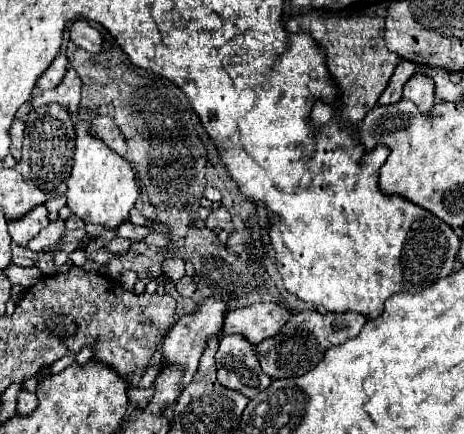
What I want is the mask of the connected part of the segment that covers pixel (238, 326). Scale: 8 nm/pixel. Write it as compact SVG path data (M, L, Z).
M257 303L229 311L221 327L221 335L241 335L249 343L259 343L273 337L281 325L291 319L291 313L277 303Z

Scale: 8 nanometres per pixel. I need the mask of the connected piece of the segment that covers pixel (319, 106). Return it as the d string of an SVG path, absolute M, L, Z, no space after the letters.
M317 101L315 105L313 105L313 111L311 111L311 119L313 119L313 123L315 125L325 125L327 121L331 121L335 115L333 115L333 107L331 105L325 105L325 103L321 103L321 101Z

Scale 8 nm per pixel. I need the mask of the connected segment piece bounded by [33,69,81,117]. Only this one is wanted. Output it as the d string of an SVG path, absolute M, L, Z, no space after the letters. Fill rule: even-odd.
M67 69L63 81L49 91L37 91L33 97L33 107L45 105L45 103L61 103L69 109L69 113L75 117L79 109L79 99L81 99L81 79L75 73L75 69Z

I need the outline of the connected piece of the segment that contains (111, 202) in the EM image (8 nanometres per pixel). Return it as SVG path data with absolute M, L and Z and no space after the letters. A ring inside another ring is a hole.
M79 121L75 129L77 129L75 139L77 149L73 171L65 191L67 207L73 211L73 215L83 219L85 223L103 225L105 229L115 231L121 223L129 221L129 211L133 209L139 197L135 173L123 157L117 157L117 153L113 153L107 145L103 145L103 141L97 141L97 137L89 133L89 121Z

